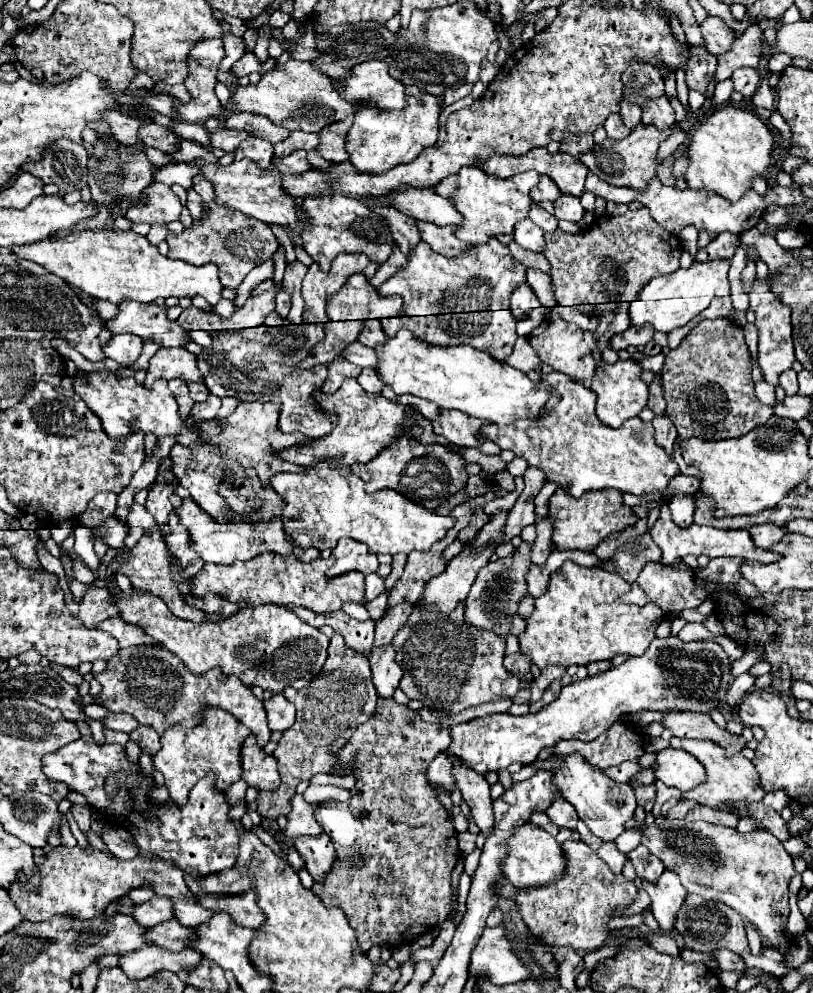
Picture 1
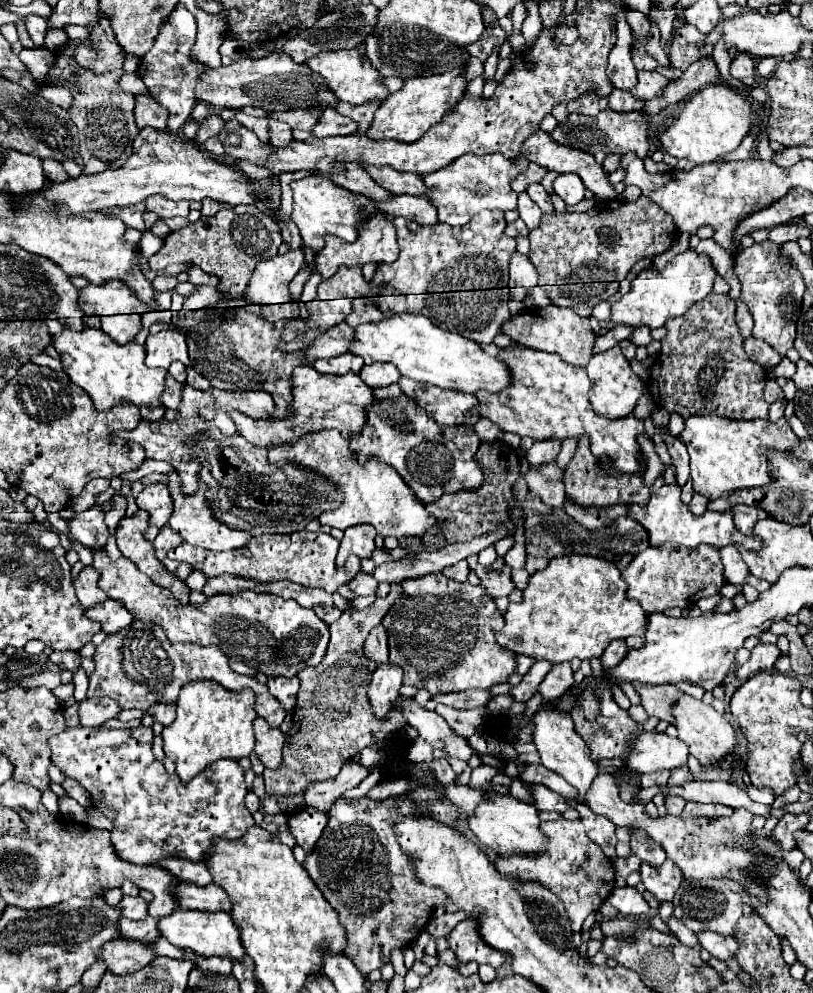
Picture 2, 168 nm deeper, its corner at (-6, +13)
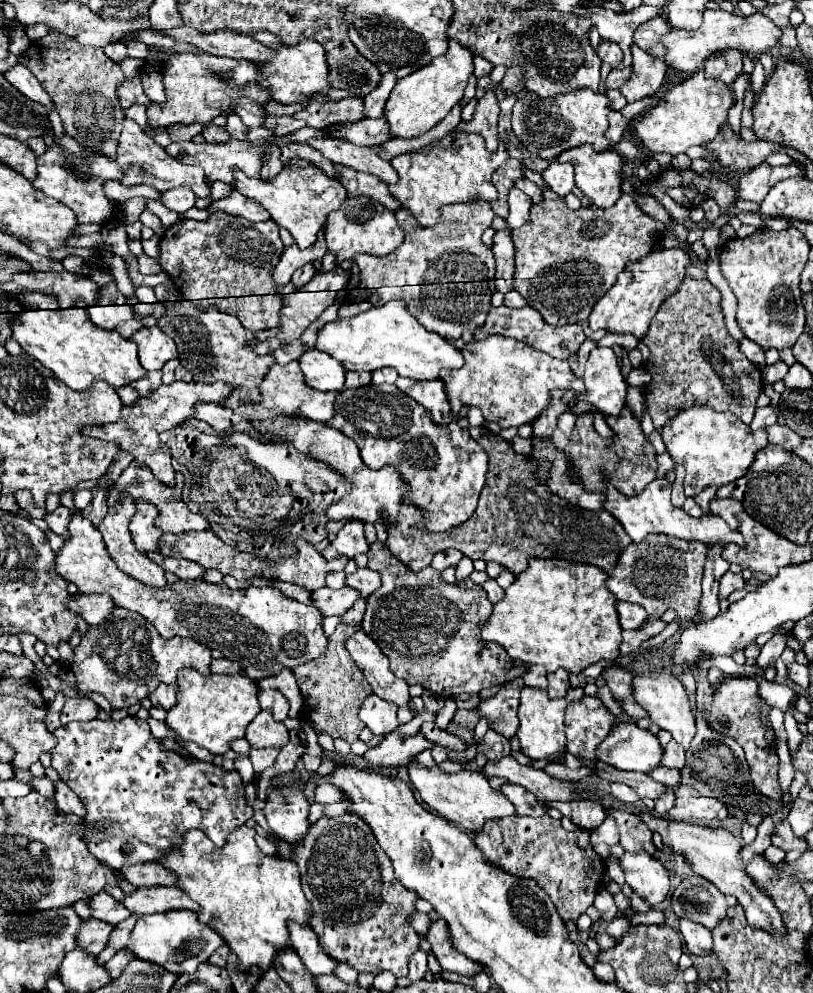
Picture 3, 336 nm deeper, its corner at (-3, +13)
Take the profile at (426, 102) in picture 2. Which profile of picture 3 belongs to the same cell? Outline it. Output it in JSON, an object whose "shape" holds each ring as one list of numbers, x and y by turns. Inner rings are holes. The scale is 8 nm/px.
{"shape":[[449,40,449,50,441,58,433,58,427,66,401,78,385,106,385,120,389,124,391,138,417,138,435,128,451,108,463,98,469,76,473,74,473,54,459,42]]}

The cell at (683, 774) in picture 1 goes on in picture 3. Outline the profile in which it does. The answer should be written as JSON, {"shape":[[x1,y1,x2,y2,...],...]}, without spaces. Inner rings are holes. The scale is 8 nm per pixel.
{"shape":[[619,722,597,748,597,760,617,770,651,772,661,766,661,758,663,746,659,738,635,722]]}

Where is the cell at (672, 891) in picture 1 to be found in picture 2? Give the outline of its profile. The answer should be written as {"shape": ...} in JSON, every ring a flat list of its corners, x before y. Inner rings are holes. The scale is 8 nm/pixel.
{"shape":[[666,860,662,866,652,866,642,862,640,878,644,888,652,892,658,900,672,900,674,892,682,882,682,872,670,860]]}

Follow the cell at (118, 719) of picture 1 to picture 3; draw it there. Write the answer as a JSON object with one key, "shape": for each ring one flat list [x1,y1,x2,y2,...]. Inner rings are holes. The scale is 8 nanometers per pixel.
{"shape":[[67,698,61,712,61,724,95,720,97,712,99,712,99,706,91,698]]}

